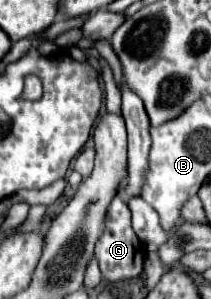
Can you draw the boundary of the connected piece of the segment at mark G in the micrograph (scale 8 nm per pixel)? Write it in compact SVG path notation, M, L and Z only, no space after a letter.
M114 196L114 200L110 202L110 208L106 212L104 218L104 232L96 242L96 250L94 250L102 276L108 282L118 282L118 280L126 280L126 278L136 278L142 274L142 266L144 266L144 250L140 246L140 240L136 238L132 224L130 224L130 210L128 204L120 198Z

